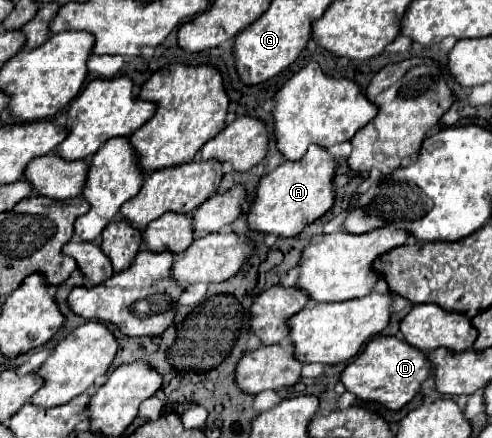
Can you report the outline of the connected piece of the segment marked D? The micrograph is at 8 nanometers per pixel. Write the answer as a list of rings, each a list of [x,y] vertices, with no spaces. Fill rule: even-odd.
[[[373,337],[365,349],[345,367],[341,373],[341,381],[347,391],[355,393],[363,403],[375,403],[387,409],[401,409],[409,403],[421,389],[423,381],[433,375],[433,363],[427,359],[423,351],[409,345],[397,337]]]

